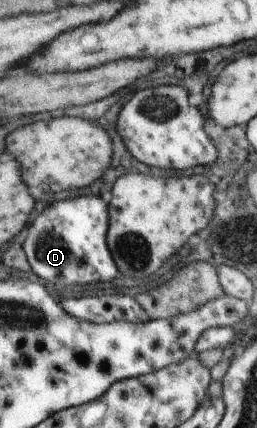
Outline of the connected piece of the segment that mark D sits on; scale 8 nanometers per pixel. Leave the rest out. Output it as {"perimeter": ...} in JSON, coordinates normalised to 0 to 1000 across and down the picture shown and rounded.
{"perimeter":[[[315,458],[222,472],[183,495],[167,495],[113,533],[97,589],[136,638],[187,659],[222,659],[245,668],[432,659],[463,645],[463,621],[459,614],[447,617],[416,575],[416,533],[424,481],[401,472],[401,463]]]}

